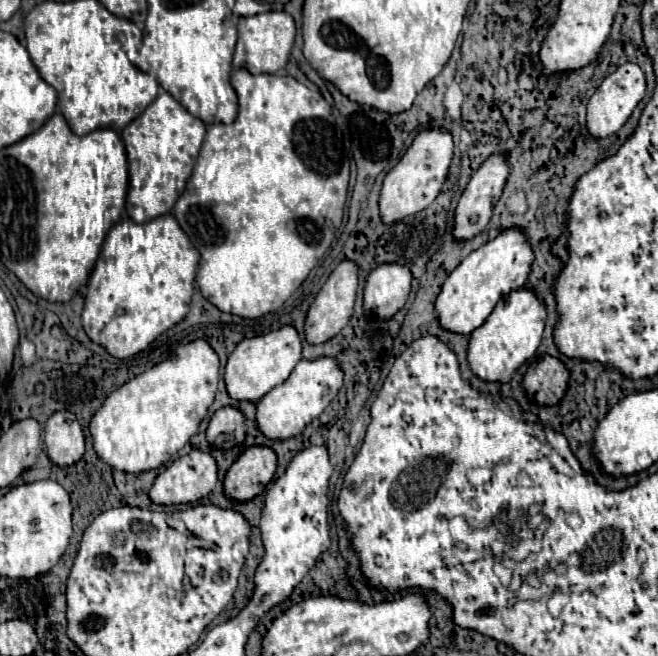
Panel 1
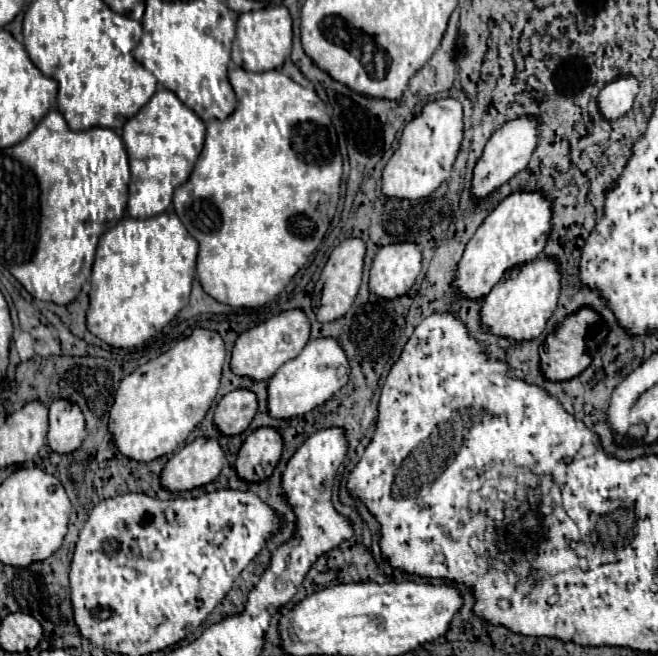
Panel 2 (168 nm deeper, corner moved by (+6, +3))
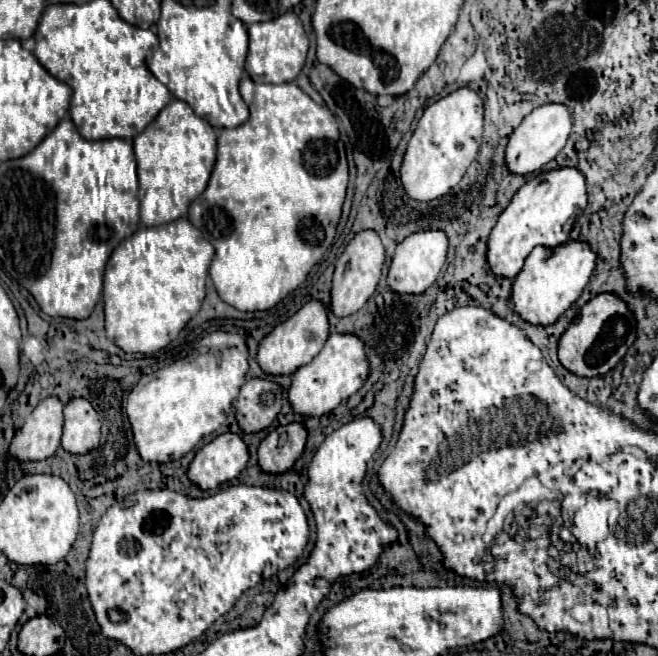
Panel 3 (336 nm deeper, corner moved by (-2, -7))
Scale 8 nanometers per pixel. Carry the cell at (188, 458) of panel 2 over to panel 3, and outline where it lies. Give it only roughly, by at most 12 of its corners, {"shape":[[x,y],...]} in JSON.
{"shape":[[225,432],[195,454],[189,478],[201,490],[233,480],[249,450]]}

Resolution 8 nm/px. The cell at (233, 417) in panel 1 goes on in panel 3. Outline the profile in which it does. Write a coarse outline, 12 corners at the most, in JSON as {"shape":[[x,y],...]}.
{"shape":[[251,378],[237,398],[245,432],[267,428],[281,412],[283,388]]}

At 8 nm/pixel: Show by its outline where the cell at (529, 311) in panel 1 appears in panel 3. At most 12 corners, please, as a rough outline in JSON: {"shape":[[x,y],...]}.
{"shape":[[537,246],[513,282],[519,316],[553,324],[581,296],[597,252]]}

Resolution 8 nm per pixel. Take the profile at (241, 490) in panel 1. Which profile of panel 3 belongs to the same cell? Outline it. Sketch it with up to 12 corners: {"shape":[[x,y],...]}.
{"shape":[[301,422],[277,426],[259,446],[265,472],[287,472],[303,454]]}

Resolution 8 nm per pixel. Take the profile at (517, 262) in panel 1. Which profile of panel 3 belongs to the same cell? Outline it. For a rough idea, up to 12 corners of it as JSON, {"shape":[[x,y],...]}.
{"shape":[[579,168],[527,180],[489,236],[493,274],[569,240],[587,206]]}

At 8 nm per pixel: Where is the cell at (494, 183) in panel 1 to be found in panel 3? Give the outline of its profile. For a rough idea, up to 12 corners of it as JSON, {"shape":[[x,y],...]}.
{"shape":[[543,104],[509,138],[507,168],[539,170],[565,148],[573,116]]}

